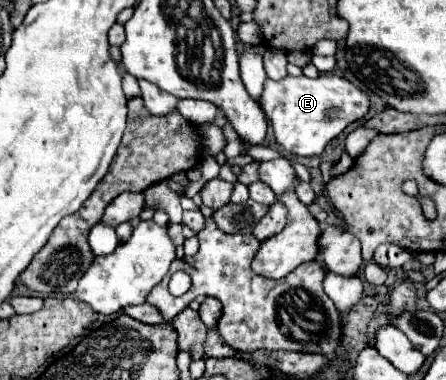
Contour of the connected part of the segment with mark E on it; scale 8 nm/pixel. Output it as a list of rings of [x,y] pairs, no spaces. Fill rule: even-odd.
[[[320,74],[318,78],[286,76],[278,82],[270,78],[264,82],[260,108],[268,116],[276,142],[284,146],[284,150],[298,156],[320,156],[330,140],[368,114],[370,100],[366,92],[336,74]]]

